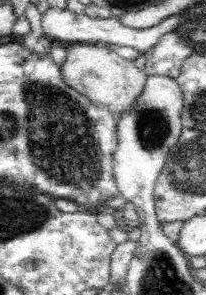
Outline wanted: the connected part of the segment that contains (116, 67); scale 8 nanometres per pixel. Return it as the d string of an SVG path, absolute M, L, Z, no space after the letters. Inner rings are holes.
M68 43L66 59L60 67L63 81L71 88L87 96L93 103L102 105L115 116L135 107L148 75L135 62L119 56L107 45Z

